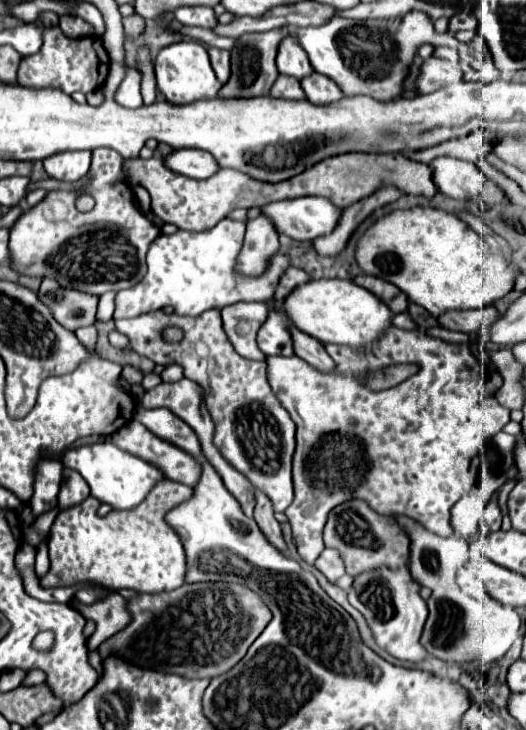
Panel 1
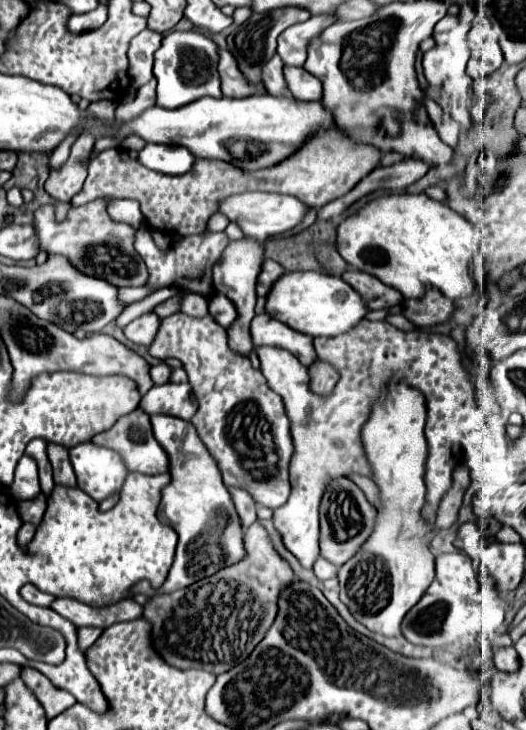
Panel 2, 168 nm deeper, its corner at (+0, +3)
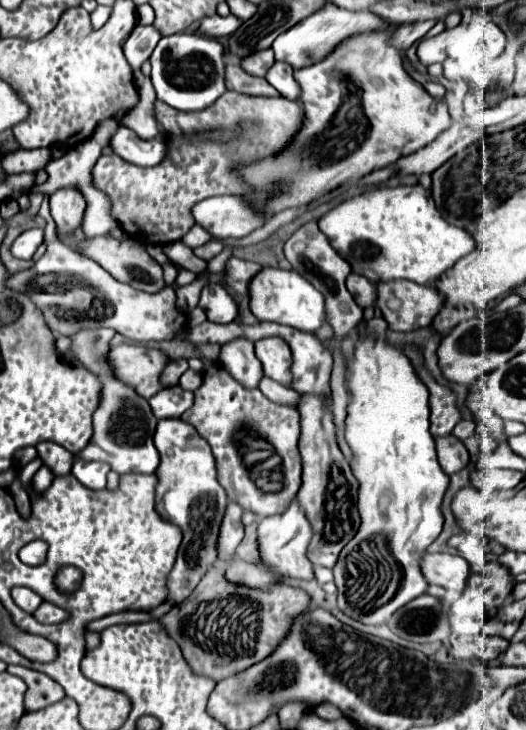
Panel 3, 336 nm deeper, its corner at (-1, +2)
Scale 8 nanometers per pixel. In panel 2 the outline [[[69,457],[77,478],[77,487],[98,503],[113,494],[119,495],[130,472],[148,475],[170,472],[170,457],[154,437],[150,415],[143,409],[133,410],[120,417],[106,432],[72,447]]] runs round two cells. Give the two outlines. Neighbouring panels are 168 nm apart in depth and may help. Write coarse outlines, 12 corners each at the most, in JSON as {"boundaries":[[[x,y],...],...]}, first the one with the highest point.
{"boundaries":[[[143,409],[91,443],[118,452],[130,472],[170,472]],[[91,441],[69,449],[77,487],[98,503],[121,493],[122,456]]]}

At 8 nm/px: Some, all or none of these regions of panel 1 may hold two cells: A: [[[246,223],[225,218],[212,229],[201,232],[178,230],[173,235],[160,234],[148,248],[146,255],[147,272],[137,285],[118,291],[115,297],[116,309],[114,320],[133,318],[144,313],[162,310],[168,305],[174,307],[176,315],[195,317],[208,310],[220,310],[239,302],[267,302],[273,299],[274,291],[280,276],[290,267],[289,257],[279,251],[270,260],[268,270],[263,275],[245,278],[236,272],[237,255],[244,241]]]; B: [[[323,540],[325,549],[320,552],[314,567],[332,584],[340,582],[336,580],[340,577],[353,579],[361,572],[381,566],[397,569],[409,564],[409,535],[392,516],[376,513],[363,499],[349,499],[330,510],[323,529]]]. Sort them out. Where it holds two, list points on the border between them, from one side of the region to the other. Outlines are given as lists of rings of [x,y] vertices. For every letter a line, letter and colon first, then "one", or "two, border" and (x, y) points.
A: one
B: two, border (325, 548), (331, 547), (339, 555), (346, 576)

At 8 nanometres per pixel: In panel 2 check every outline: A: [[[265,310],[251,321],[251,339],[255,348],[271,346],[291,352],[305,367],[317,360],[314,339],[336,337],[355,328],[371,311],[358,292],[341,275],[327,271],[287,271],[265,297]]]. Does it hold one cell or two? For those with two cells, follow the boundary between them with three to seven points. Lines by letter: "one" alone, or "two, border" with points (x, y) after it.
A: two, border (264, 311), (267, 311), (294, 329), (306, 333), (313, 340)

